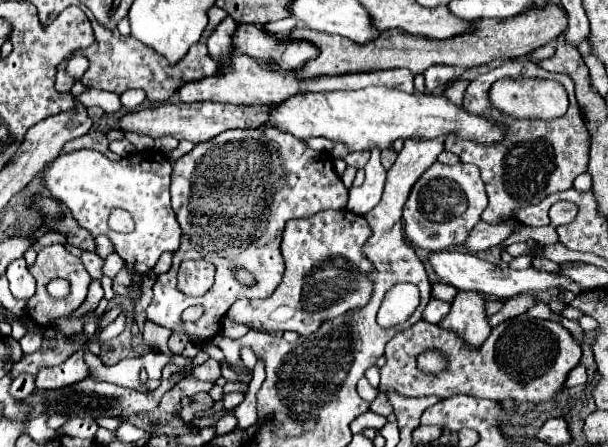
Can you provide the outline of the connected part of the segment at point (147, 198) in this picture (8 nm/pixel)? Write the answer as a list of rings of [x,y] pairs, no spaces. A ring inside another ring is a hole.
[[[92,149],[60,153],[42,171],[42,181],[56,199],[62,199],[70,207],[84,229],[88,229],[94,237],[106,235],[114,243],[116,253],[134,273],[148,273],[164,251],[174,253],[180,245],[180,225],[170,205],[170,161],[164,153],[134,153],[120,161],[110,161],[108,157]],[[142,205],[152,207],[142,211]],[[112,209],[128,211],[136,225],[134,231],[112,231],[108,227]]]

